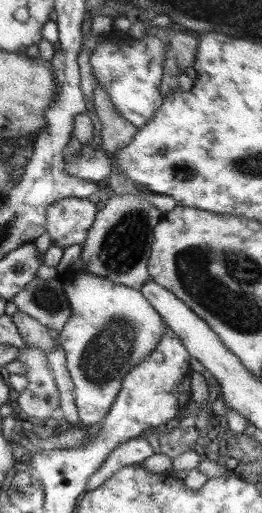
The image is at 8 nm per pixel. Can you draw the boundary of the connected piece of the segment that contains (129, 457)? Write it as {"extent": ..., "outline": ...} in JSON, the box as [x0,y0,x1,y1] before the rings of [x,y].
{"extent":[84,435,153,492],"outline":[[[144,435],[128,439],[115,446],[100,466],[85,481],[84,492],[97,489],[113,472],[126,465],[141,464],[153,454],[153,449],[145,441]]]}

